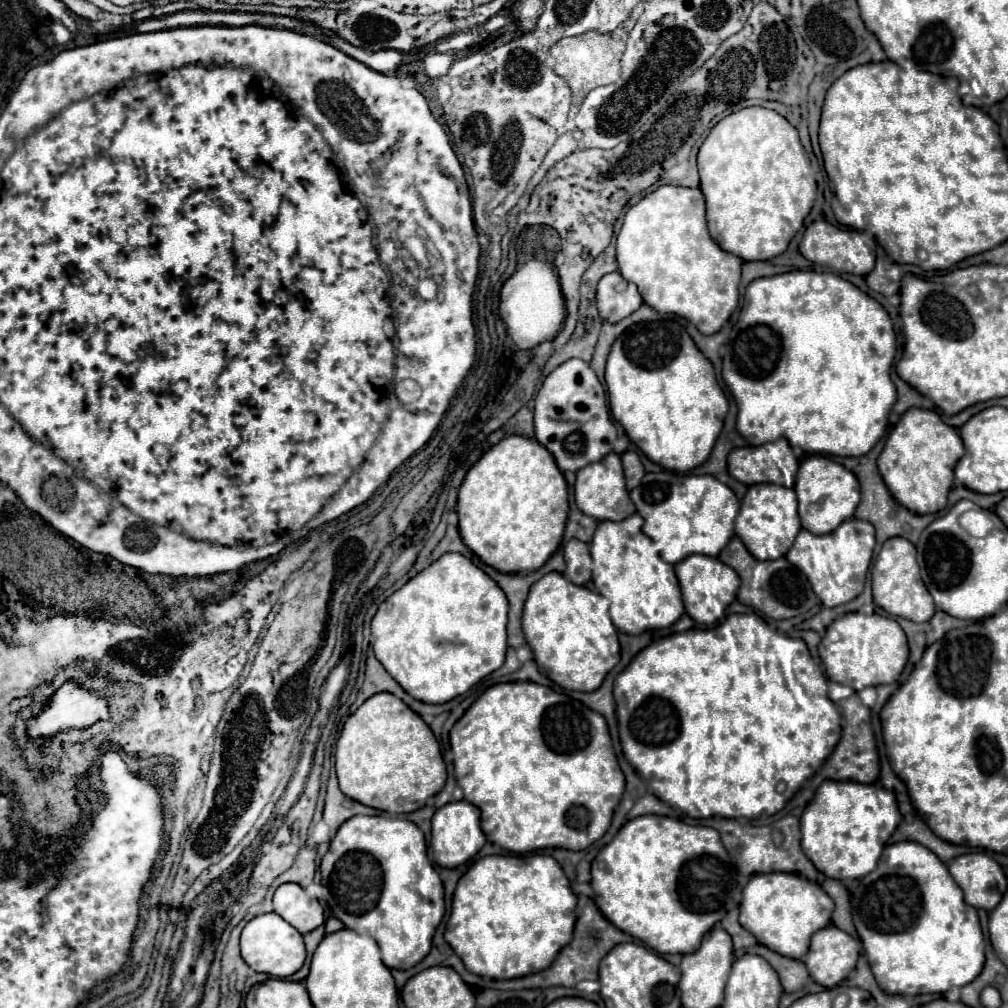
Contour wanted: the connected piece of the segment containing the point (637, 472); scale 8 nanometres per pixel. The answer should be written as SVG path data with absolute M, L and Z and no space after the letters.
M625 452L621 456L623 460L623 470L625 470L625 480L627 480L627 490L633 490L641 478L645 476L645 470L643 470L643 464L639 460L639 456L635 452Z

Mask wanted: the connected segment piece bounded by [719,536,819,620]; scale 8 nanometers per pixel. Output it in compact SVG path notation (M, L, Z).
M733 536L731 542L723 548L723 552L719 554L719 560L727 562L727 566L731 566L741 578L741 588L739 588L737 600L741 604L753 606L755 610L763 612L767 618L775 618L775 620L793 618L793 616L805 614L819 602L817 596L813 596L813 592L805 588L807 582L793 564L789 564L785 558L759 562L747 552L747 548L743 546L743 542L737 536Z

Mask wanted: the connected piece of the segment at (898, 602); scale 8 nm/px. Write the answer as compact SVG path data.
M889 538L871 572L873 580L873 600L877 606L881 606L885 612L893 616L907 618L911 622L927 622L931 614L935 614L935 602L927 588L923 586L923 580L919 578L919 566L915 560L915 546L905 538Z

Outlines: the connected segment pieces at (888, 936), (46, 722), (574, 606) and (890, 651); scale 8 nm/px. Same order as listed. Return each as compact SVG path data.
M897 842L883 850L877 870L859 880L857 898L853 892L853 924L865 948L867 962L887 994L945 994L953 986L973 982L985 964L985 942L977 910L967 906L963 890L955 886L947 866L917 842Z
M67 682L63 684L57 694L49 700L49 708L43 710L37 718L29 720L27 722L27 728L29 728L29 736L31 740L41 746L43 744L43 738L45 736L55 736L57 730L69 730L69 728L87 728L91 724L95 724L97 720L105 720L109 718L109 710L107 710L107 702L95 694L91 694L89 690L73 684L73 682Z
M551 572L537 580L525 602L523 634L539 670L565 690L593 692L619 662L617 628L609 618L609 602L597 592Z
M851 612L837 618L827 628L827 634L819 644L819 654L825 675L830 681L847 684L861 692L867 686L895 682L907 664L909 646L903 628L895 620L881 614L865 616Z

